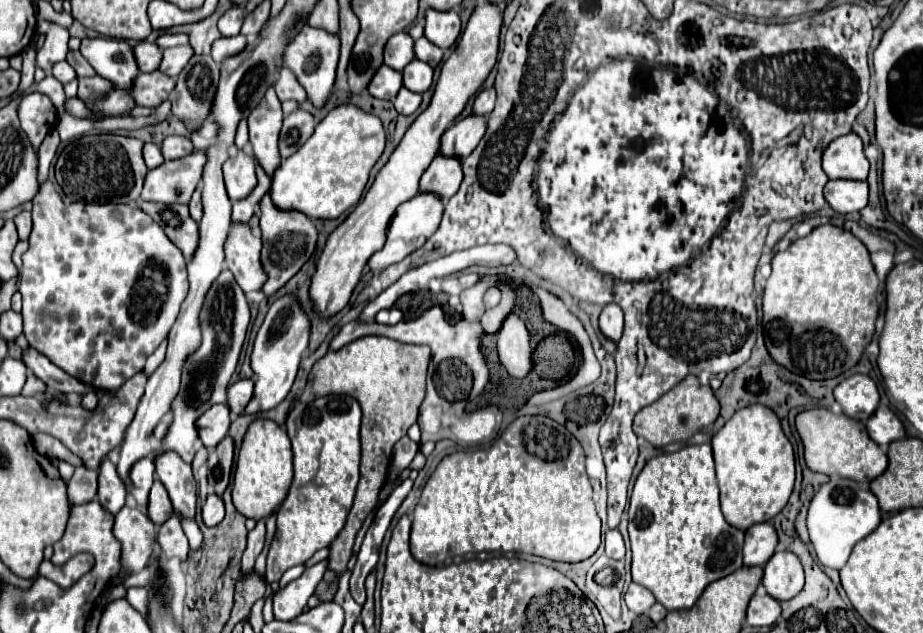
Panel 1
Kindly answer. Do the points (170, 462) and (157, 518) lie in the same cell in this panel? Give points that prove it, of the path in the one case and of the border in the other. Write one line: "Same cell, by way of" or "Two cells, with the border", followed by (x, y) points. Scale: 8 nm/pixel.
Two cells, with the border (155, 477), (159, 478), (165, 486), (174, 510)

